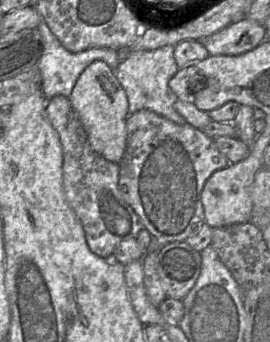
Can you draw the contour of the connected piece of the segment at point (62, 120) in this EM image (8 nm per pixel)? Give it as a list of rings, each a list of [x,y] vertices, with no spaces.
[[[57,95],[49,99],[47,101],[46,114],[51,125],[58,132],[62,146],[63,188],[67,202],[83,226],[89,249],[99,257],[112,257],[115,248],[121,241],[137,237],[138,233],[143,229],[139,216],[120,194],[118,188],[119,163],[106,160],[92,149],[85,130],[68,97]]]

